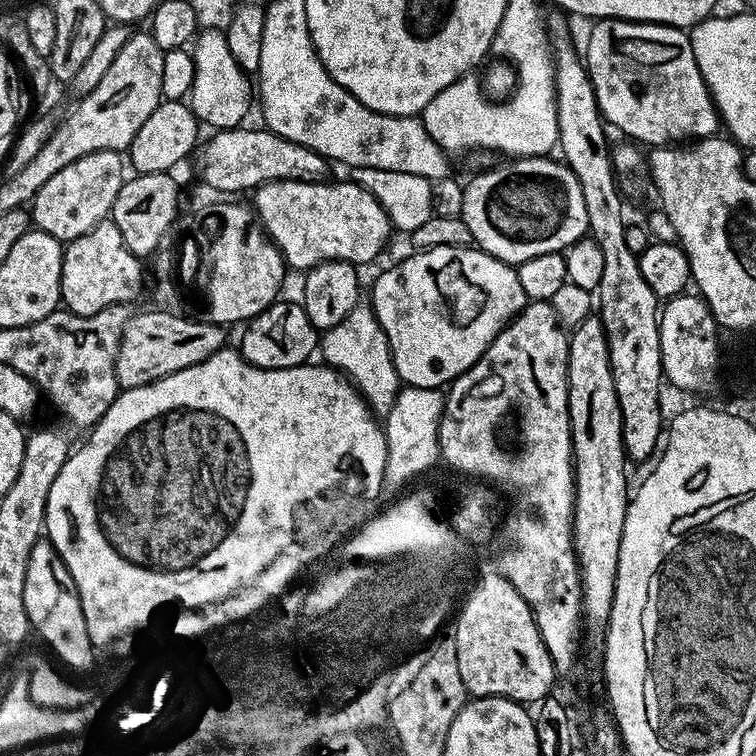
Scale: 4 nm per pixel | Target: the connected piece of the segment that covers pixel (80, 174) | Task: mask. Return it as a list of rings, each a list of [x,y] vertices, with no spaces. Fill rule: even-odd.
[[[106,149],[88,153],[63,167],[33,197],[31,223],[61,242],[82,238],[82,234],[94,230],[94,226],[111,217],[114,198],[118,198],[118,190],[122,190],[126,179],[124,164],[126,168],[125,157],[119,151]]]

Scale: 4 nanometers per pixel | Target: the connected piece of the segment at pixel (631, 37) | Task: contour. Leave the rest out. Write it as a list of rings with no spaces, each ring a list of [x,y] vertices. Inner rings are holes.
[[[600,18],[593,24],[596,25],[588,36],[586,67],[594,86],[601,117],[611,127],[613,124],[618,131],[628,135],[625,137],[629,141],[640,146],[676,146],[681,142],[695,142],[706,136],[717,135],[722,121],[717,113],[716,103],[698,70],[691,35],[685,29],[673,28],[670,24],[615,18]]]

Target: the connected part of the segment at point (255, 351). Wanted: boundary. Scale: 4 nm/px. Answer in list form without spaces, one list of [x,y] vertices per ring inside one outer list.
[[[277,299],[262,314],[247,321],[238,351],[245,360],[259,368],[293,368],[309,363],[318,348],[318,329],[312,325],[303,303]]]

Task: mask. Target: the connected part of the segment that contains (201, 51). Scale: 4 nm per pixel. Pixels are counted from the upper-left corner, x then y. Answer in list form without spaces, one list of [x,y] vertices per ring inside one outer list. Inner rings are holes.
[[[218,28],[203,29],[197,35],[192,53],[195,78],[188,102],[197,121],[208,123],[217,130],[239,127],[249,104],[254,100],[254,88],[250,86],[249,75],[238,66],[230,52],[227,35]]]

